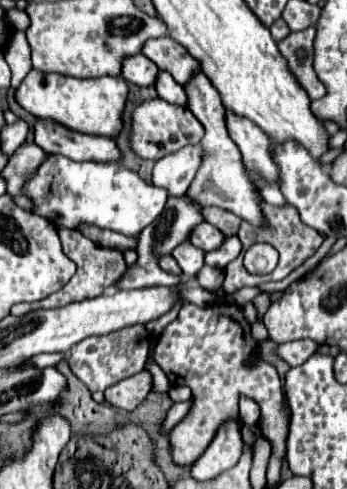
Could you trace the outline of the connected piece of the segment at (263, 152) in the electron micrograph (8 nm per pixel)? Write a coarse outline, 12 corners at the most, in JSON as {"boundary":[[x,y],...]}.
{"boundary":[[226,111],[226,127],[244,165],[278,183],[270,139],[246,117]]}

